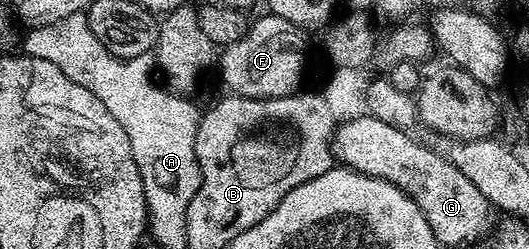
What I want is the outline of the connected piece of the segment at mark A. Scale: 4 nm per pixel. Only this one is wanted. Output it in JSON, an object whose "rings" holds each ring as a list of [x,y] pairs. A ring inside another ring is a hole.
{"rings":[[[88,26],[82,36],[76,36],[76,82],[94,92],[94,96],[98,96],[102,104],[112,102],[114,106],[111,108],[126,108],[126,98],[130,96],[140,98],[140,108],[128,109],[128,124],[122,124],[122,128],[130,140],[134,160],[140,169],[146,204],[149,206],[152,200],[160,202],[168,198],[168,206],[172,206],[170,210],[178,214],[182,226],[182,218],[186,218],[190,200],[194,200],[200,187],[200,162],[196,159],[196,129],[200,123],[201,111],[196,110],[194,103],[179,98],[179,93],[168,88],[163,90],[152,83],[154,66],[151,61],[148,63],[148,54],[139,54],[136,58],[116,58],[109,51],[104,54],[107,48],[100,50],[103,45],[101,43],[96,46],[97,41],[98,36],[94,36],[94,32],[90,32]]]}

